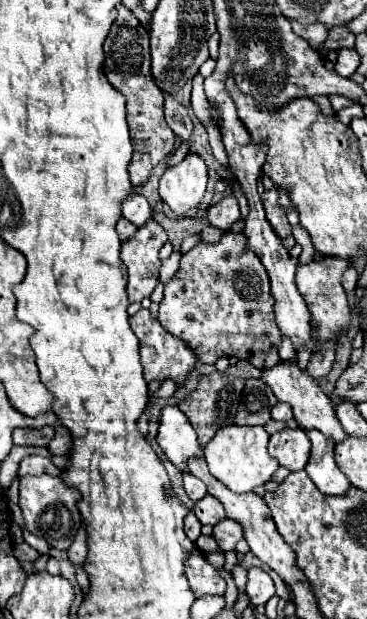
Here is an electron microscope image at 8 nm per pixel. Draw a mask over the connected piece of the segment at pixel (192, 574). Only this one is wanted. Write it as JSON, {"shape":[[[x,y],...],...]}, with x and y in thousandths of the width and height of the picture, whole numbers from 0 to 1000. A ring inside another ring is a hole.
{"shape":[[[529,890],[507,906],[507,932],[534,964],[550,961],[610,961],[616,939],[599,932],[599,922],[561,910],[545,890]]]}

